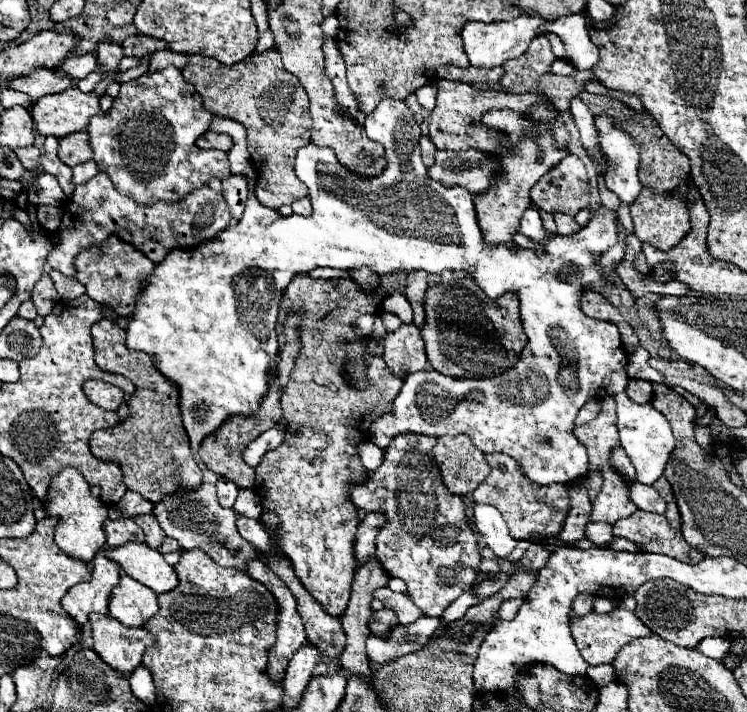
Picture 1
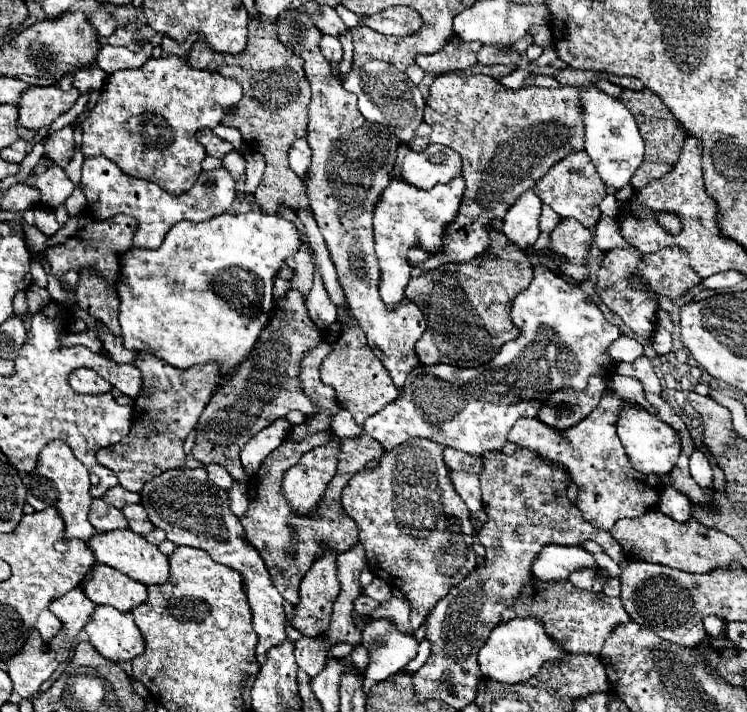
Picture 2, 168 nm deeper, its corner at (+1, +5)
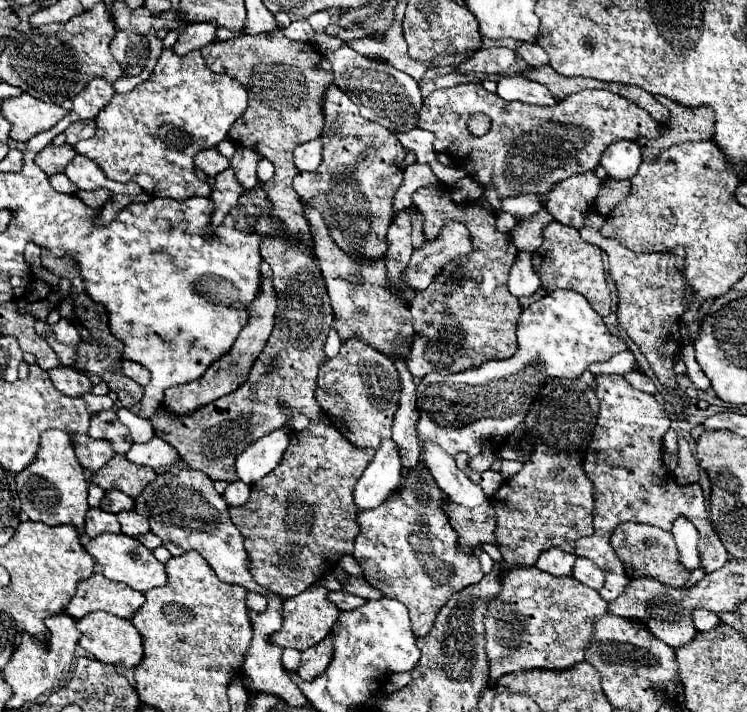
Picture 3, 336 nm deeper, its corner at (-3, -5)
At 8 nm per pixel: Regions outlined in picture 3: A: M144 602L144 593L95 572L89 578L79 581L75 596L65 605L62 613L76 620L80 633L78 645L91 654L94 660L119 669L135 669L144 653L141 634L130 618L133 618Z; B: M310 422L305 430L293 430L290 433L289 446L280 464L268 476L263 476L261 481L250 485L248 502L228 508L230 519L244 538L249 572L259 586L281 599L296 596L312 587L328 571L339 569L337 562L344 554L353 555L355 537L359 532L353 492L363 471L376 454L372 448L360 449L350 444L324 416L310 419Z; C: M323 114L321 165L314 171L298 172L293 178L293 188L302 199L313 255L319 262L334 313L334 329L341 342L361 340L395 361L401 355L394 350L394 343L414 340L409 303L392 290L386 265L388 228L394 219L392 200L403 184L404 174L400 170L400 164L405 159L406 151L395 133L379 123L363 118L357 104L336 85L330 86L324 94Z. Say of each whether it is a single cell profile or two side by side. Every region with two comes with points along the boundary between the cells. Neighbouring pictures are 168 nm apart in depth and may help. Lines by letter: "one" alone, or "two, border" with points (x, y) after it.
A: two, border (129, 619), (127, 617), (119, 617), (108, 611), (95, 610), (76, 621)
B: one
C: two, border (302, 201), (320, 214), (332, 239), (343, 251), (367, 259), (385, 257)

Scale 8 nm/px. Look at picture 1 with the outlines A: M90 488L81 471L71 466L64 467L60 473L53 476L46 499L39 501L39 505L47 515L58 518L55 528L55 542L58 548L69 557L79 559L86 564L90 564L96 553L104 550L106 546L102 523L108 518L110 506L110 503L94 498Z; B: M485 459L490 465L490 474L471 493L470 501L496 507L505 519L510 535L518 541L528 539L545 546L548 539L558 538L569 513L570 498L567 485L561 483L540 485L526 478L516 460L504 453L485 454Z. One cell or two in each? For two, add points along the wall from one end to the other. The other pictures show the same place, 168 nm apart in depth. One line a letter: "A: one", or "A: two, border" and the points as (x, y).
A: one
B: one

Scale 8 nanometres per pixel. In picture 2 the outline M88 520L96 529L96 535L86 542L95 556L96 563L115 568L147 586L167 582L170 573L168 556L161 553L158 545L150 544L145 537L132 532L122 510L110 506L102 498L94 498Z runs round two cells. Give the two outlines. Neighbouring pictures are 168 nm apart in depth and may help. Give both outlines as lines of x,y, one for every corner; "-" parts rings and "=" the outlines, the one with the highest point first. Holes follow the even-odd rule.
94,498
88,520
96,533
108,533
114,530
130,530
129,521
122,510
105,503
102,498
=
114,530
108,533
96,533
86,542
95,556
96,563
106,564
123,572
129,578
147,586
165,584
169,578
170,564
168,556
159,550
158,545
150,544
145,537
130,530

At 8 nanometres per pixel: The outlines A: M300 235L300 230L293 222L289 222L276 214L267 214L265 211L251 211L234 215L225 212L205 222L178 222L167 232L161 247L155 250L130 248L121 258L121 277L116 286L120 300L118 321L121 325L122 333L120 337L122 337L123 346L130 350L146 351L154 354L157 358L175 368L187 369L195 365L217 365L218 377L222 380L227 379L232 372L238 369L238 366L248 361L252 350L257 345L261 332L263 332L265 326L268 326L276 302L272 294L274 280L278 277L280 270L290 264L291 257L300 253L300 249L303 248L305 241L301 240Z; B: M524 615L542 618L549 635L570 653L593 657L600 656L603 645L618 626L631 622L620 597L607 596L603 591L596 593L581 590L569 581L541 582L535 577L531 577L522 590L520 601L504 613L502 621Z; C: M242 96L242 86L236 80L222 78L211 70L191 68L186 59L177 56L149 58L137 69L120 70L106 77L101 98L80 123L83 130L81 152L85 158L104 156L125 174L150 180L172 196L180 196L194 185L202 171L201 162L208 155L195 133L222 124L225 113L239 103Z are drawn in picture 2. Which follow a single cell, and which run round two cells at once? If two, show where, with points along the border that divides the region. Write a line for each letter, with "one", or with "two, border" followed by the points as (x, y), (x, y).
A: one
B: one
C: one

